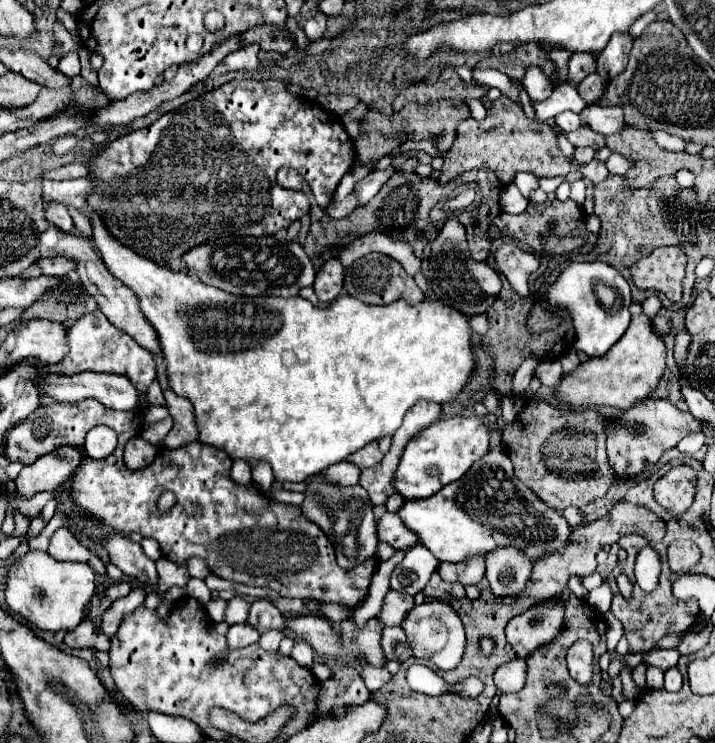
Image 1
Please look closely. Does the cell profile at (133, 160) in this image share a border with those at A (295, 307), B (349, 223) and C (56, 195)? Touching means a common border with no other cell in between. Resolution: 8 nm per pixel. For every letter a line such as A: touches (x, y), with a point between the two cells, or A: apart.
A: touches (119, 243)
B: touches (300, 176)
C: touches (88, 191)

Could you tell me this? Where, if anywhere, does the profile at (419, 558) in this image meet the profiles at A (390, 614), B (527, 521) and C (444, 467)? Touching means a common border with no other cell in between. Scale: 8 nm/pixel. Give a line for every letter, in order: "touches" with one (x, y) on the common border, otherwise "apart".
A: touches (401, 591)
B: touches (430, 551)
C: apart

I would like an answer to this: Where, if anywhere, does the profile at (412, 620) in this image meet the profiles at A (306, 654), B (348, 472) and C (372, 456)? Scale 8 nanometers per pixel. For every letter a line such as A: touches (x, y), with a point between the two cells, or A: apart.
A: apart
B: apart
C: apart

